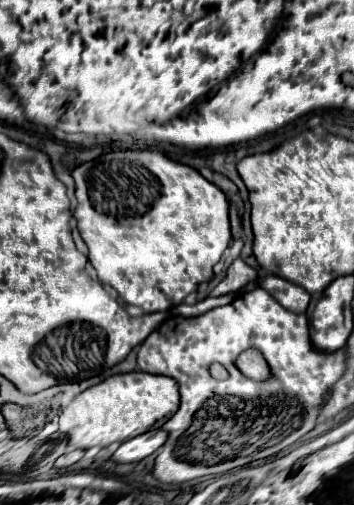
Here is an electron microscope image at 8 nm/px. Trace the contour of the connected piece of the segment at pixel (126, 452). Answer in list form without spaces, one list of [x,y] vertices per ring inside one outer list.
[[[148,430],[146,434],[140,434],[132,440],[126,440],[120,444],[120,448],[112,454],[114,462],[140,462],[154,454],[162,444],[166,442],[166,430]]]

